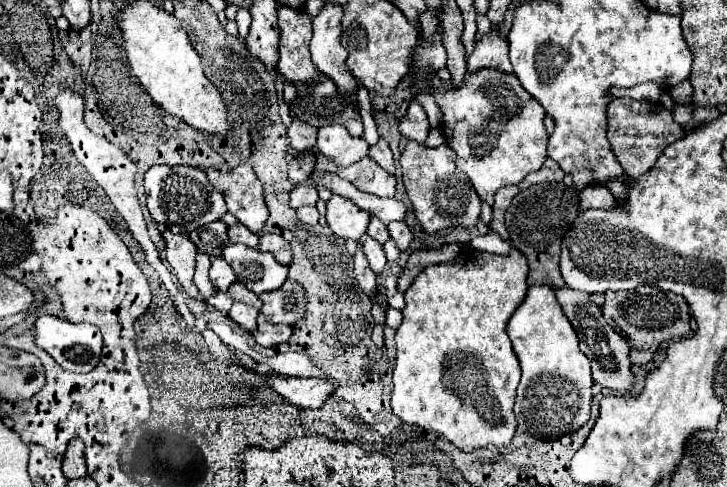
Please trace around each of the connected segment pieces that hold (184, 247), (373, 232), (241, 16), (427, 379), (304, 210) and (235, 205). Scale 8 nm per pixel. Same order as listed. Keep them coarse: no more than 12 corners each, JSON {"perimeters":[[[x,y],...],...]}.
{"perimeters":[[[164,234],[166,260],[190,298],[196,246],[188,236]],[[378,218],[370,220],[368,234],[384,242],[390,238],[386,224]],[[238,10],[236,24],[240,40],[248,34],[250,14],[248,10]],[[462,250],[404,292],[392,410],[510,444],[528,264]],[[316,206],[298,208],[298,220],[318,224]],[[250,162],[208,168],[228,212],[252,232],[266,224],[264,186]]]}

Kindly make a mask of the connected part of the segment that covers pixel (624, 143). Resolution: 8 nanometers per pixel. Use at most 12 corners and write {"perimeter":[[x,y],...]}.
{"perimeter":[[616,98],[608,140],[632,178],[686,130],[660,102]]}

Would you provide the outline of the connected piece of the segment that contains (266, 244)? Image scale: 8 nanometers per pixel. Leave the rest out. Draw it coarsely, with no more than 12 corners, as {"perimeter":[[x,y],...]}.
{"perimeter":[[264,232],[258,250],[272,252],[282,260],[282,246],[288,246],[282,236]]}

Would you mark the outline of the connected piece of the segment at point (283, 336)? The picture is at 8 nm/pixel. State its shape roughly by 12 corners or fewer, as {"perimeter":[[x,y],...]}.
{"perimeter":[[258,314],[256,342],[272,348],[292,336],[292,326]]}

